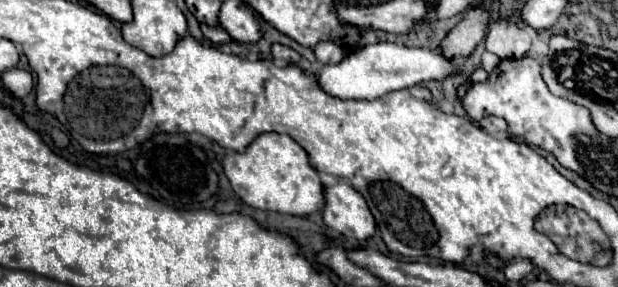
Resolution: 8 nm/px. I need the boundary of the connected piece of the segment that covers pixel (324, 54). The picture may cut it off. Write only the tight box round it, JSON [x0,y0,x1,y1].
[313,40,345,64]

